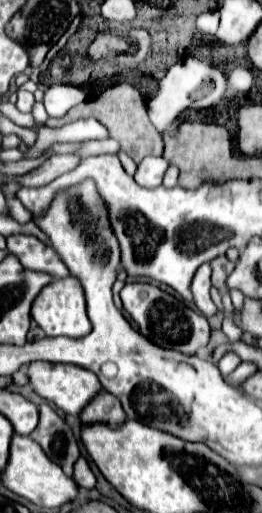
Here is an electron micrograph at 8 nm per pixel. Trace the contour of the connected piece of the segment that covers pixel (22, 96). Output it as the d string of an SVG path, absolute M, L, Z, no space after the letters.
M19 88L16 107L18 107L22 113L32 113L32 107L34 107L34 103L36 103L36 101L34 101L32 93L28 93L28 91Z

